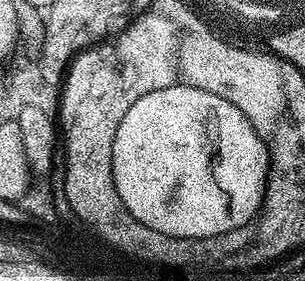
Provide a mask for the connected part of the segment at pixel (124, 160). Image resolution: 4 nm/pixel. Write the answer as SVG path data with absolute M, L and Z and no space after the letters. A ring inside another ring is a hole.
M172 86L150 92L148 98L143 98L140 104L130 111L127 120L120 126L120 139L116 141L116 175L120 186L120 195L128 202L128 207L139 218L144 218L147 227L165 233L170 239L182 238L189 240L202 240L207 234L223 232L227 226L236 226L242 220L252 220L259 215L260 204L264 197L264 190L268 176L268 147L254 132L250 120L229 100L222 100L211 92L202 88L188 86Z

